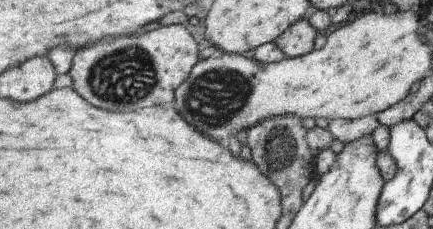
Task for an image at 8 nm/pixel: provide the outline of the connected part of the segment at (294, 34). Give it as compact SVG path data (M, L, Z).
M309 18L300 19L294 23L277 43L281 45L288 57L299 57L314 51L318 38L318 25Z

